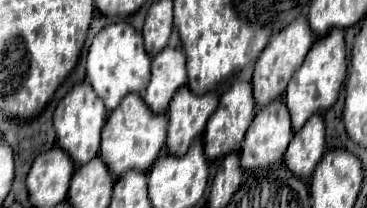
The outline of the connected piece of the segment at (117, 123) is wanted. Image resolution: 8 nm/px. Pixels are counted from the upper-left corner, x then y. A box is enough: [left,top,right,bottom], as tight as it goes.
[100,94,168,176]

